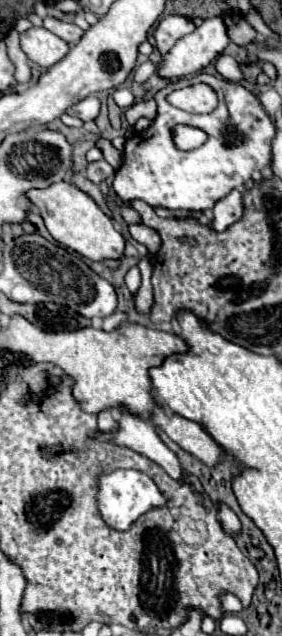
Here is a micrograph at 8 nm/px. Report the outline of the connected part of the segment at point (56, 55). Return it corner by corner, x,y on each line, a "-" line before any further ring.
32,27
24,31
20,35
20,45
28,59
36,61
42,67
56,65
70,51
70,45
64,39
56,37
44,27

